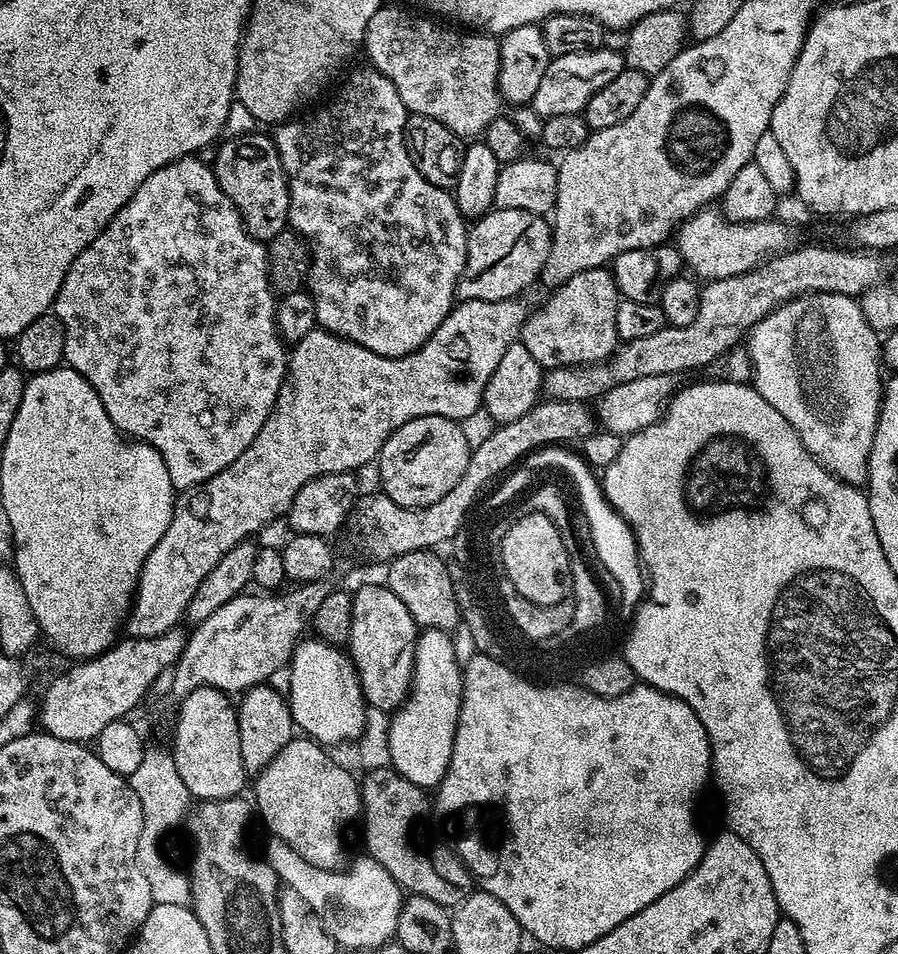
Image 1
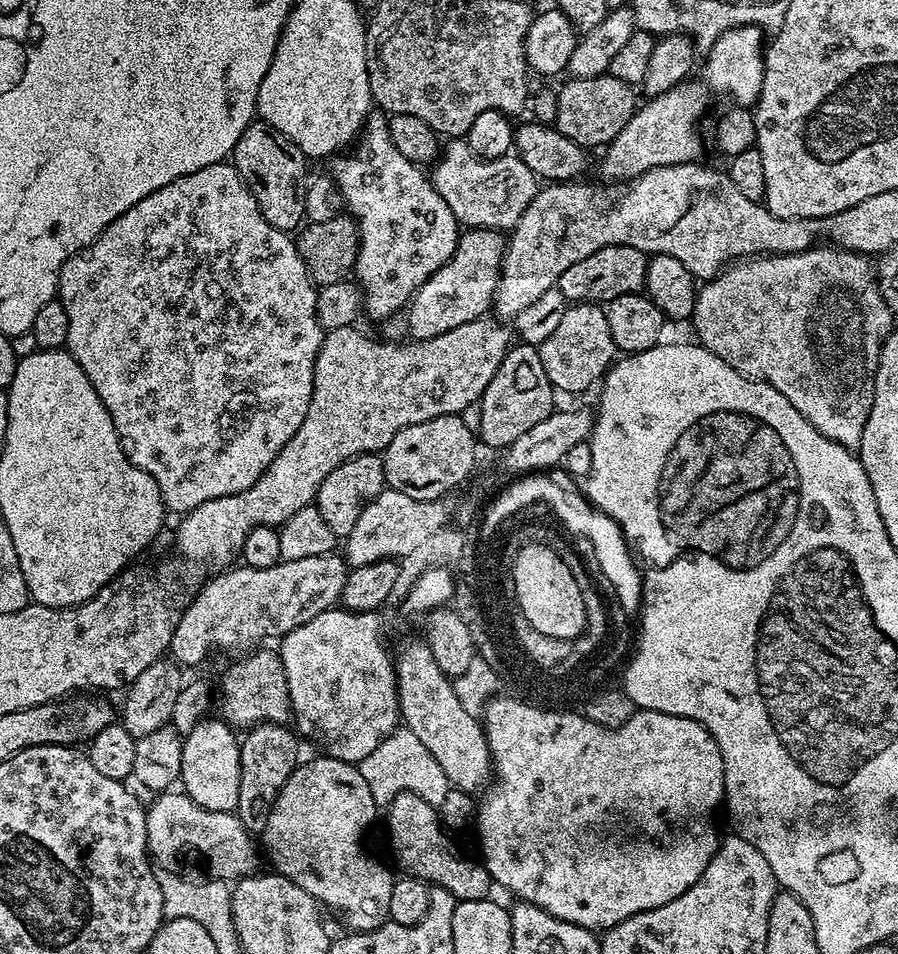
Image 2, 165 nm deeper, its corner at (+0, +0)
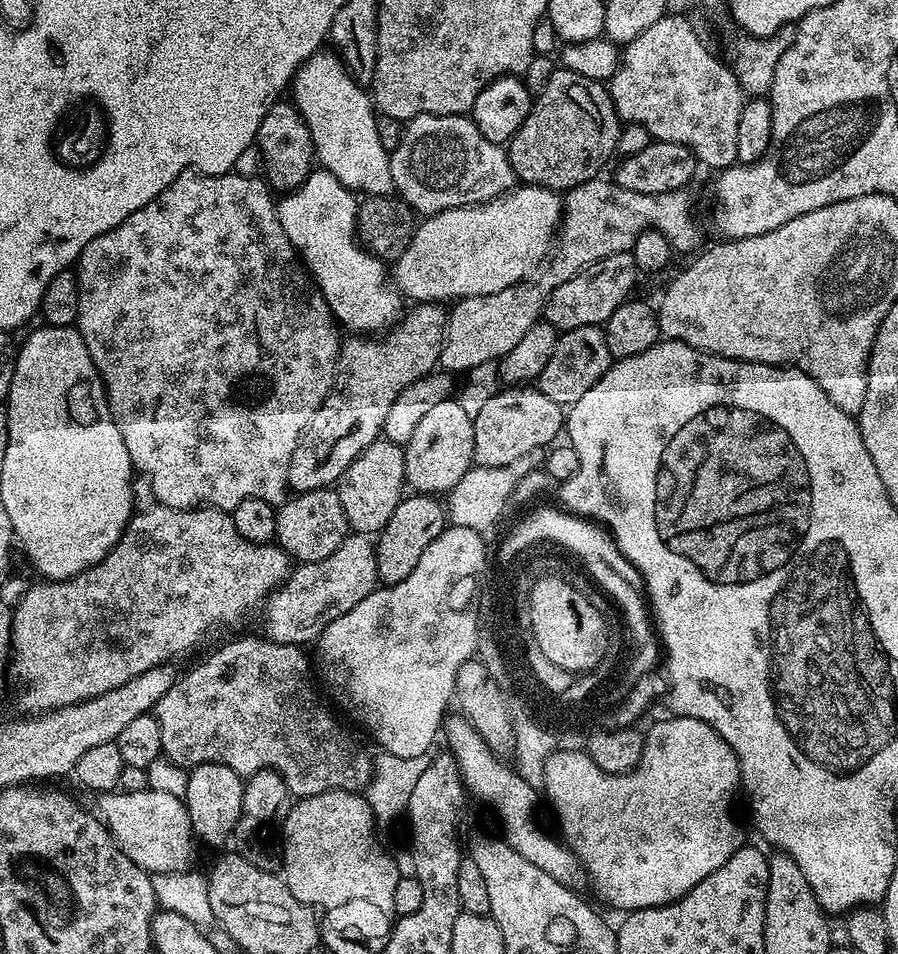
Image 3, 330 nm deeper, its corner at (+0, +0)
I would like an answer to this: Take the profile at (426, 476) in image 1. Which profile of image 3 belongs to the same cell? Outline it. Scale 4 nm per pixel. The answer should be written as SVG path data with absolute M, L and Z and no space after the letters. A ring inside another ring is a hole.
M449 398L435 404L414 426L407 444L403 445L407 487L416 494L447 494L473 467L474 426L472 416L462 411L459 399Z

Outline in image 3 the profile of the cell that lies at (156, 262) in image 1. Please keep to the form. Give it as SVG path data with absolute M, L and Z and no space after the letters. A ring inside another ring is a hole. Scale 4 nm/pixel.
M199 170L183 172L181 176L174 178L174 182L170 182L170 186L166 186L166 190L162 190L162 194L158 194L158 198L150 198L150 202L146 202L146 206L142 206L142 210L134 210L134 214L130 214L130 218L126 218L126 222L122 222L118 226L114 226L114 230L86 242L80 259L74 265L76 285L78 286L78 318L75 327L79 328L82 334L82 342L86 342L86 350L102 378L104 396L108 400L108 409L118 426L118 434L122 434L122 442L126 442L126 450L132 459L133 469L139 475L141 472L142 475L148 476L149 482L152 483L153 494L160 499L157 501L166 508L202 508L207 506L209 508L231 510L238 506L240 502L250 498L261 499L273 506L283 504L286 493L289 491L288 475L290 474L290 462L294 458L294 450L298 446L298 442L304 437L306 426L310 426L314 414L328 397L328 391L332 388L332 379L336 373L336 359L340 353L342 343L341 329L336 323L336 318L333 316L330 306L324 300L324 295L320 293L320 289L316 287L300 257L297 256L296 248L290 242L290 238L286 238L286 230L282 230L282 226L278 222L277 201L270 191L269 185L263 179L260 179L260 181L255 180L252 176L236 175L235 171L230 171L225 176L208 176L205 172Z

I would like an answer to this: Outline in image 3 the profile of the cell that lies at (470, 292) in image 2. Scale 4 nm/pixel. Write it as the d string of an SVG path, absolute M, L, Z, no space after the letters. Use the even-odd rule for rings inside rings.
M416 302L411 307L379 338L352 334L341 343L332 388L310 426L306 426L290 462L288 487L293 493L335 485L346 466L350 466L366 446L381 439L394 398L439 365L445 309L440 309L443 307L436 302Z

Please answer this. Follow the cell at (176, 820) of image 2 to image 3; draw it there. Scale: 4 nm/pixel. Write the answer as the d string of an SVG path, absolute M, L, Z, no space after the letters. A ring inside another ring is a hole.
M147 787L125 792L102 792L95 797L94 811L98 819L116 839L116 845L146 873L170 874L187 872L196 860L198 841L192 835L188 808L183 799L174 794L162 794Z

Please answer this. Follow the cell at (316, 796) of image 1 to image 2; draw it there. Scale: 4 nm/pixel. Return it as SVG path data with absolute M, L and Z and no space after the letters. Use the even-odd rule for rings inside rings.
M320 754L317 760L306 760L297 763L290 778L286 778L286 786L282 786L278 798L272 804L270 818L262 833L262 848L267 863L269 860L279 875L294 882L294 886L306 890L306 894L314 897L325 909L337 908L351 931L369 932L388 920L390 890L394 883L391 870L379 864L364 849L364 831L371 826L378 805L357 765L336 760L327 754Z

